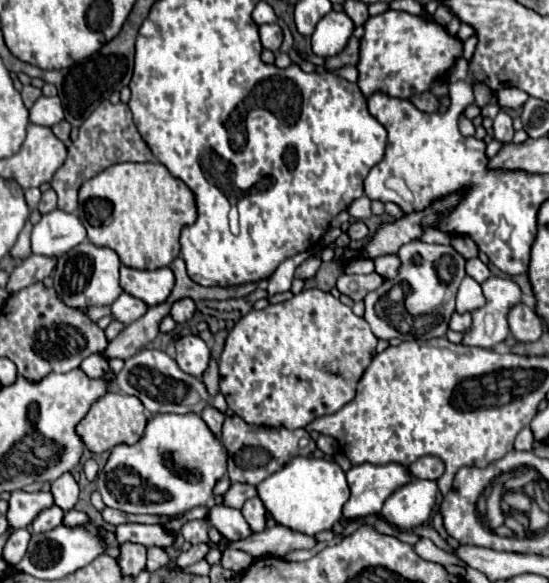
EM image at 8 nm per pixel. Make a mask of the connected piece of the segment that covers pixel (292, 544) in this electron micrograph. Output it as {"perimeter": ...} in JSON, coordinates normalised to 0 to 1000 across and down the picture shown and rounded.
{"perimeter":[[[497,902],[483,906],[479,913],[450,919],[450,926],[403,926],[399,943],[406,947],[410,940],[428,940],[457,950],[461,957],[486,957],[486,954],[508,954],[515,957],[530,943],[548,943],[548,940],[570,940],[577,930],[566,919],[552,919],[552,913],[530,913],[530,906]]]}

